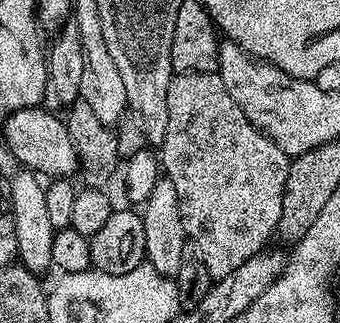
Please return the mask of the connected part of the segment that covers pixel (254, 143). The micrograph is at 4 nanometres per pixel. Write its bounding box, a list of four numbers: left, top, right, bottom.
[159,73,290,280]

